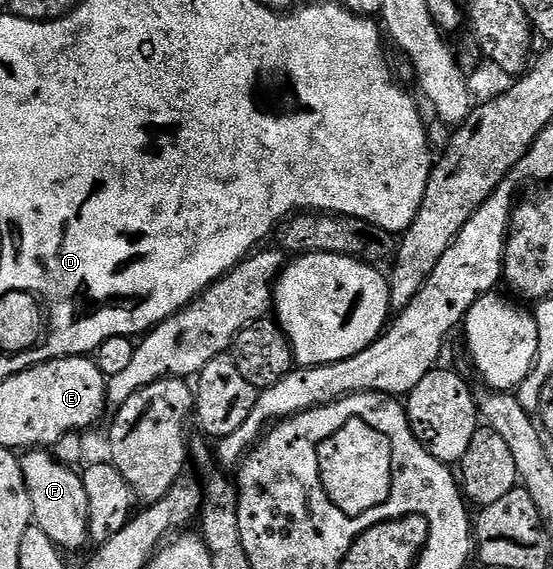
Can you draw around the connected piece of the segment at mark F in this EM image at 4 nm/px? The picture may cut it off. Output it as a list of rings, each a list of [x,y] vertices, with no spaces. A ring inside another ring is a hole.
[[[30,451],[21,458],[22,462],[22,474],[24,475],[24,483],[28,487],[28,495],[32,499],[32,511],[34,512],[33,524],[40,527],[40,531],[44,531],[44,535],[48,535],[48,539],[52,539],[52,543],[57,545],[59,549],[63,551],[69,551],[69,549],[82,549],[85,545],[88,545],[90,541],[90,500],[88,499],[88,491],[84,487],[81,476],[75,472],[71,466],[62,465],[54,457],[53,452],[50,451]]]

